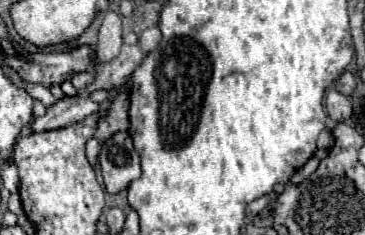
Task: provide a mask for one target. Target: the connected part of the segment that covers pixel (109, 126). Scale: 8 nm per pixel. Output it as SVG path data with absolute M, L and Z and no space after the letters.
M126 92L116 94L112 98L112 102L108 104L106 114L100 118L98 122L98 130L94 134L94 138L102 144L106 138L110 138L112 134L120 132L120 130L128 130L128 106L130 106L130 98Z

